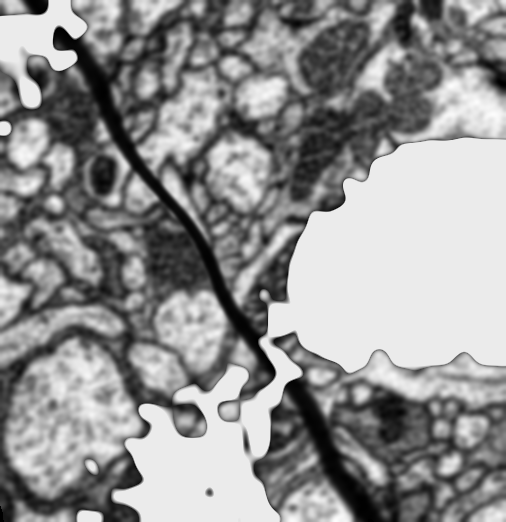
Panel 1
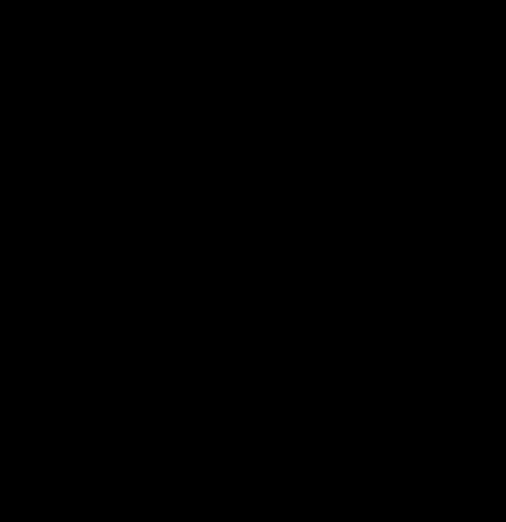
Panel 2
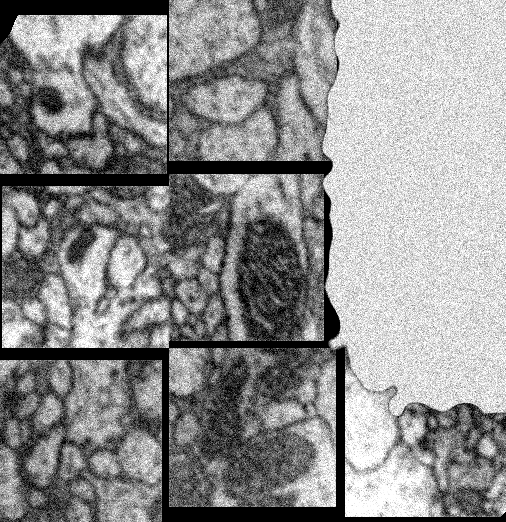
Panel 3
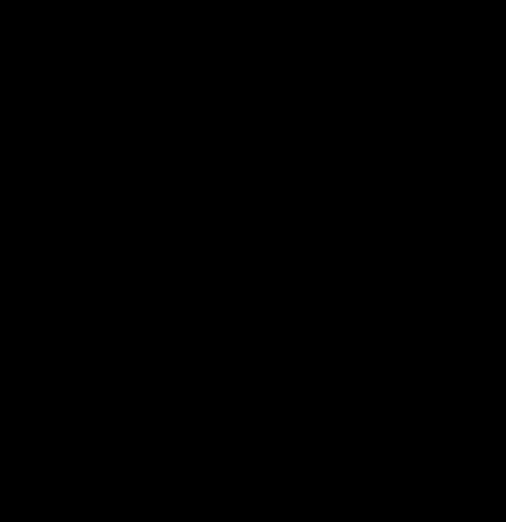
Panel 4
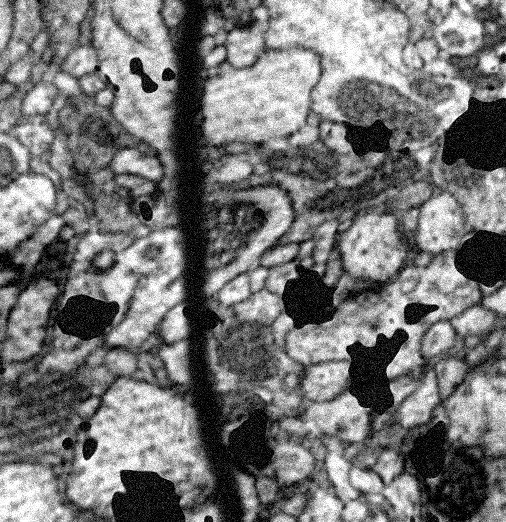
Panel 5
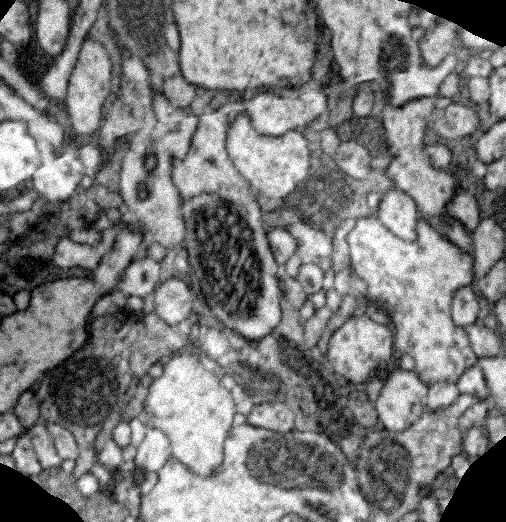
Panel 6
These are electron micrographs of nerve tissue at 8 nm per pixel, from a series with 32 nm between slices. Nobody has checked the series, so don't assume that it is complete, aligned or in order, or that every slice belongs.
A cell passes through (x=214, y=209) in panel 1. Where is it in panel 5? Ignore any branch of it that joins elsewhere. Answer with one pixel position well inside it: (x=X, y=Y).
(x=333, y=270)

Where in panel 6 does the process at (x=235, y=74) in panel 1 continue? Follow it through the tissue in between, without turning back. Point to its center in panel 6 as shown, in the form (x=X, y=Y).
(x=442, y=393)

